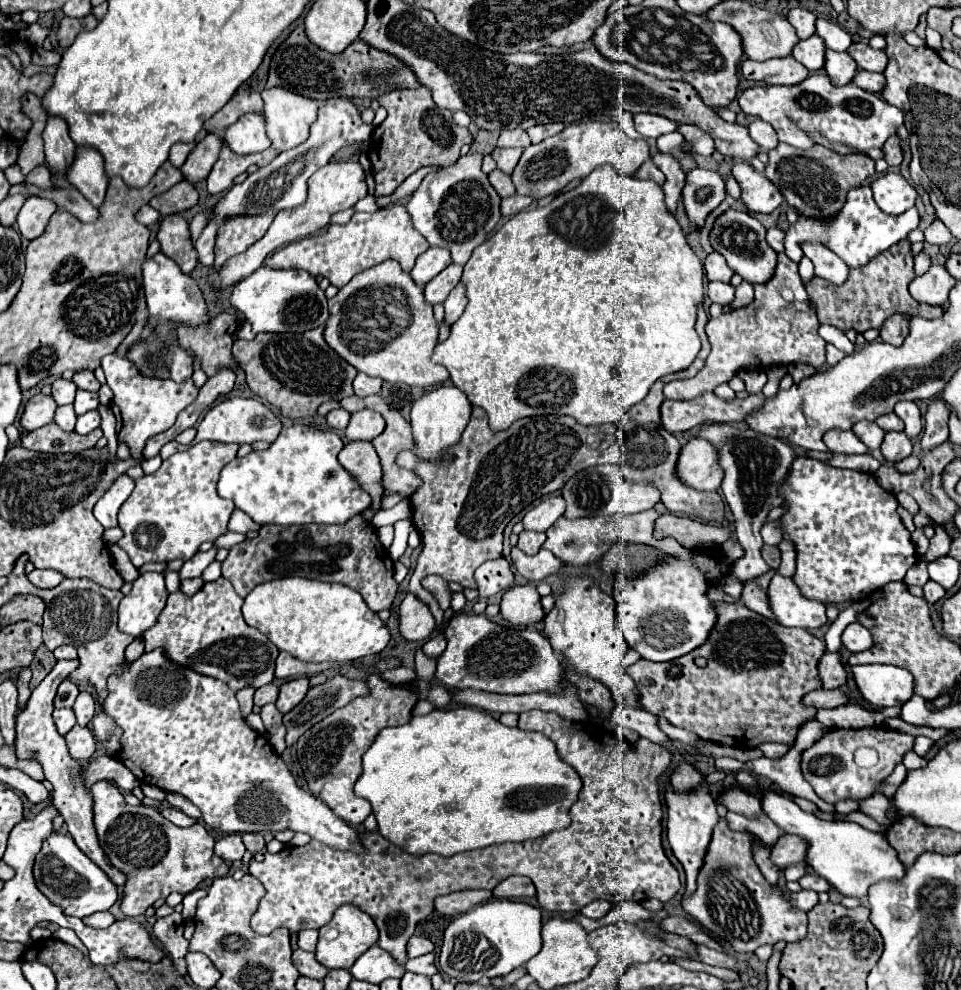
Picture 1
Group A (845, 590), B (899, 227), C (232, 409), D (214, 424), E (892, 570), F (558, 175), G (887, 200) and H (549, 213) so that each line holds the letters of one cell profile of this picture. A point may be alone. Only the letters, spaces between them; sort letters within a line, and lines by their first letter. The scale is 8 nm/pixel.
A E
B
C D
F
G
H

